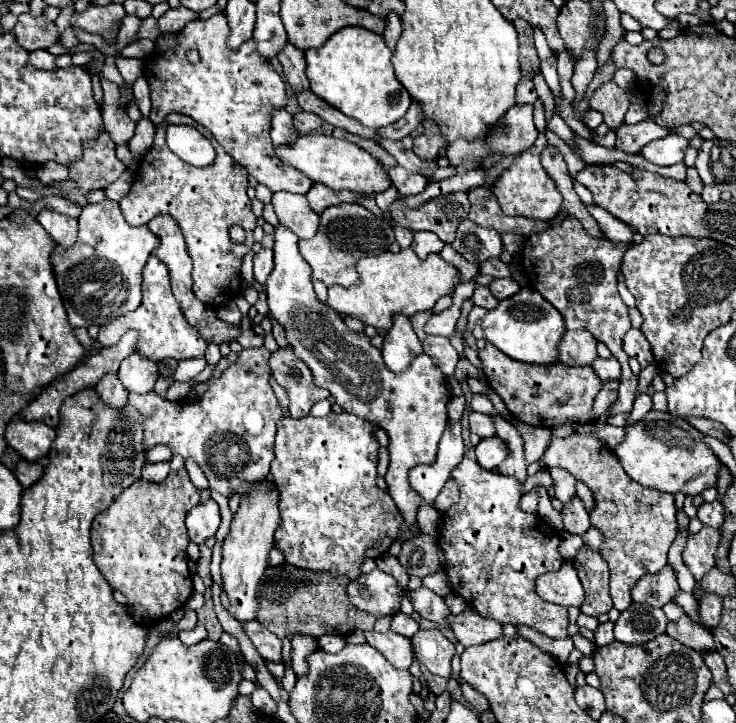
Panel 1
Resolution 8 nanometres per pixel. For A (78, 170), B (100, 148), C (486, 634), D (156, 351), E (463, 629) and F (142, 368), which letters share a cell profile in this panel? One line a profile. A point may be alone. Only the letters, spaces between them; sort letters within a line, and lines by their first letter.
A B
C E
D
F

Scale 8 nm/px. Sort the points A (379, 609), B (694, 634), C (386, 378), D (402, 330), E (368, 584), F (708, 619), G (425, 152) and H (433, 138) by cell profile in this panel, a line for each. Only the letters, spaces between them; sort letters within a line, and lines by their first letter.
A E
B
C
D
F
G H

